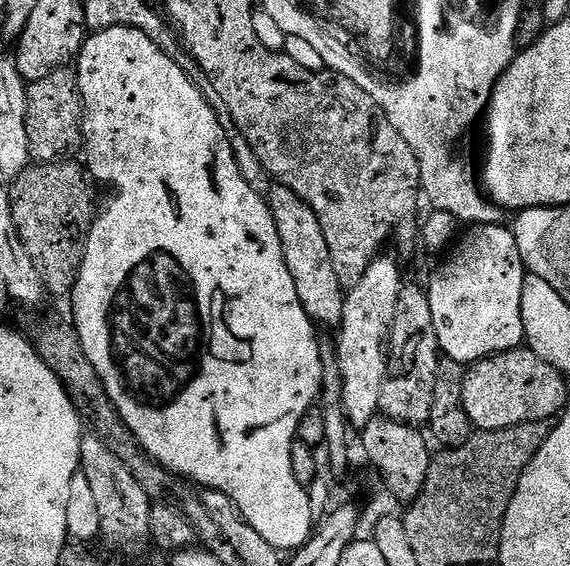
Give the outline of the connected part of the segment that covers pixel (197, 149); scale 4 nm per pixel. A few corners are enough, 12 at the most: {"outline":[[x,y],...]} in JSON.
{"outline":[[144,32],[77,57],[73,327],[174,476],[303,547],[323,382],[271,208]]}

